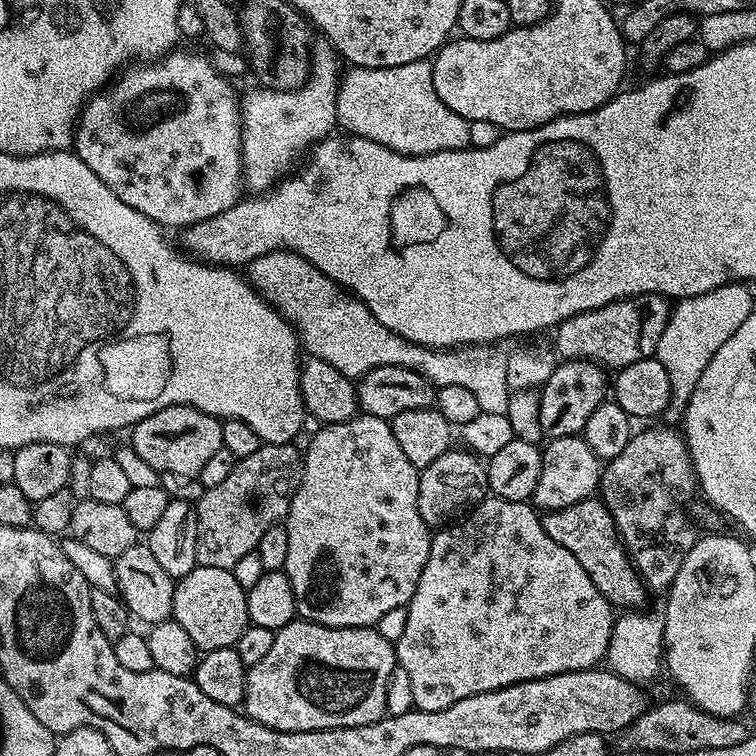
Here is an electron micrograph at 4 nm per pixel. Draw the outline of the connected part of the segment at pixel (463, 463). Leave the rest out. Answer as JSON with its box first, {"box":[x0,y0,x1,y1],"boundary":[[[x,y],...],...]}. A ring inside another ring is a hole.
{"box":[418,450,488,530],"boundary":[[[449,450],[442,454],[442,458],[434,458],[430,466],[419,469],[418,514],[422,522],[426,522],[433,530],[453,523],[458,514],[463,513],[469,506],[479,504],[488,492],[487,467],[473,453],[467,450],[456,451]]]}

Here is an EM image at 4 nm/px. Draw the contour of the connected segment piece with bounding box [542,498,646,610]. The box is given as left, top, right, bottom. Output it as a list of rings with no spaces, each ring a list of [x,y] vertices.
[[[593,498],[574,502],[574,506],[562,506],[562,510],[544,512],[542,519],[546,534],[550,534],[558,546],[566,546],[566,550],[578,558],[582,570],[590,574],[590,582],[598,586],[598,590],[613,606],[620,610],[636,610],[643,605],[640,603],[646,595],[644,581],[636,573],[632,559],[620,540],[614,518],[603,500]]]

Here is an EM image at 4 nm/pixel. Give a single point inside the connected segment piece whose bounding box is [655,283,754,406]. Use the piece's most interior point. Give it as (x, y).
(697, 326)

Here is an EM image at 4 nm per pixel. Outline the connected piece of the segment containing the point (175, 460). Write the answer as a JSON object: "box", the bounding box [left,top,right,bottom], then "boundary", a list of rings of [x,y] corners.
{"box":[130,406,224,477],"boundary":[[[166,406],[154,414],[131,425],[132,440],[130,446],[146,462],[146,466],[154,466],[156,472],[199,477],[202,466],[213,454],[224,446],[222,442],[222,421],[218,416],[211,416],[194,406]]]}

